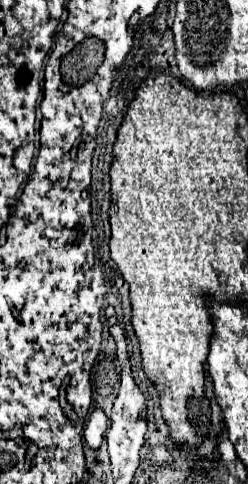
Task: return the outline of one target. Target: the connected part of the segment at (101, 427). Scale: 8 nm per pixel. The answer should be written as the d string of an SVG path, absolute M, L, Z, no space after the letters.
M95 408L91 412L91 416L89 416L89 420L87 420L87 426L85 426L85 442L87 442L87 446L97 450L101 446L101 440L103 440L109 426L111 426L111 422L105 416L105 412Z

